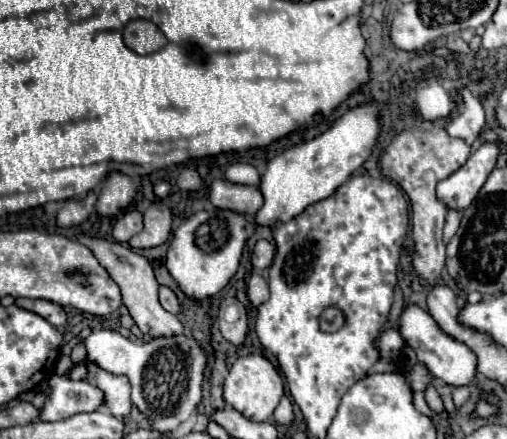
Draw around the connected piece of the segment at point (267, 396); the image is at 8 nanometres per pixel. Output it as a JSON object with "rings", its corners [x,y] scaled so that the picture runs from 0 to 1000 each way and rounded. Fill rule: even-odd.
{"rings":[[[483,811],[483,815],[467,815],[467,825],[452,838],[452,856],[444,861],[444,879],[440,879],[440,911],[499,961],[531,961],[558,893],[562,893],[558,866],[527,815]]]}

